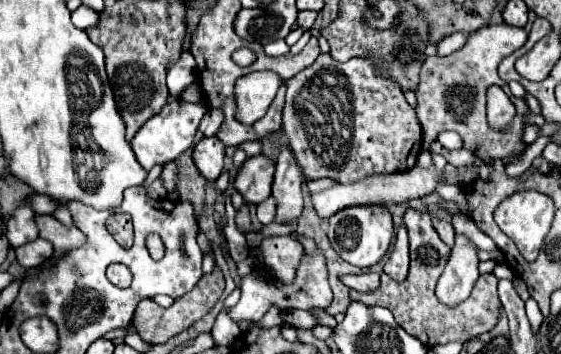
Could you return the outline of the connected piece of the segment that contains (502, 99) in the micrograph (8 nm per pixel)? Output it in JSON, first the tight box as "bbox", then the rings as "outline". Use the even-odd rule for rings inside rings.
{"bbox":[487,87,515,127],"outline":[[[491,87],[487,91],[487,119],[491,123],[491,127],[505,127],[515,115],[515,107],[509,101],[509,97],[499,89],[499,87]]]}

